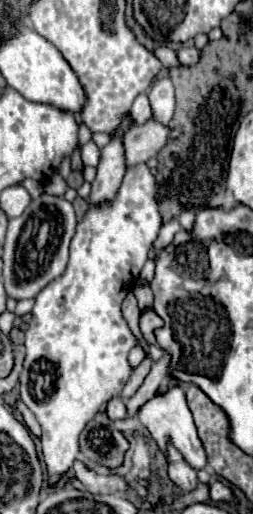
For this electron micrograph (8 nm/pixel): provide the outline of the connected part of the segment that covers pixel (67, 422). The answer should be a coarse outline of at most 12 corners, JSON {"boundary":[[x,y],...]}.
{"boundary":[[126,169],[38,295],[20,399],[48,485],[118,395],[136,337],[120,305],[162,225]]}

